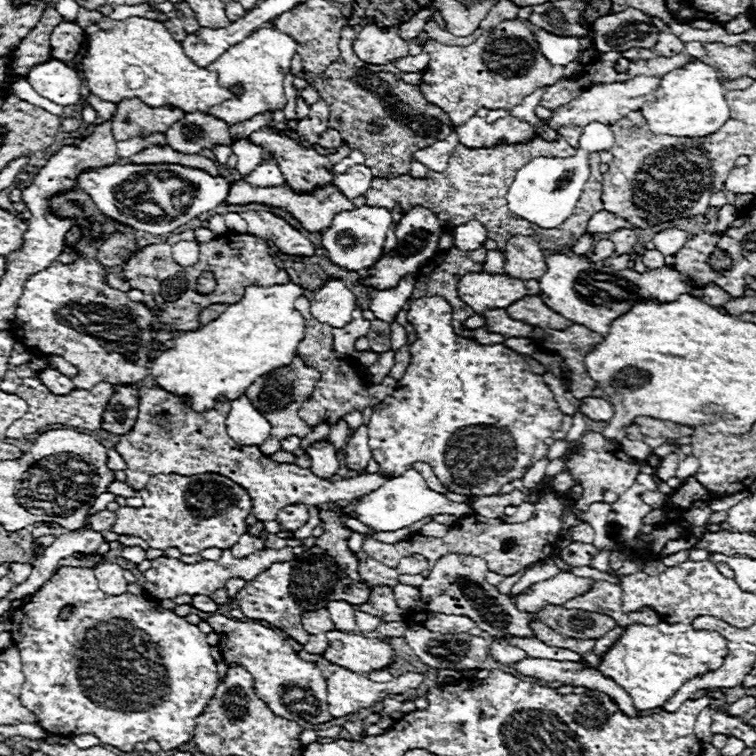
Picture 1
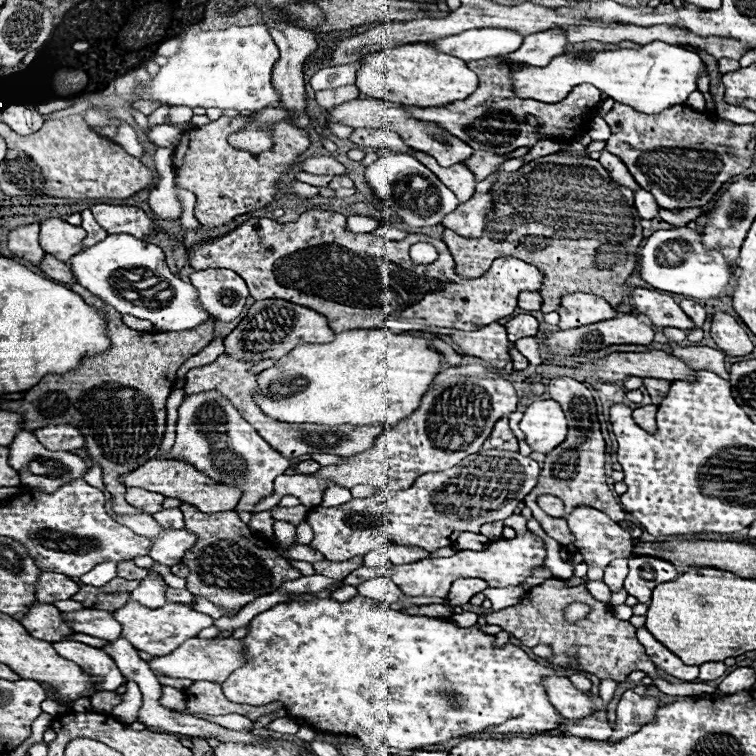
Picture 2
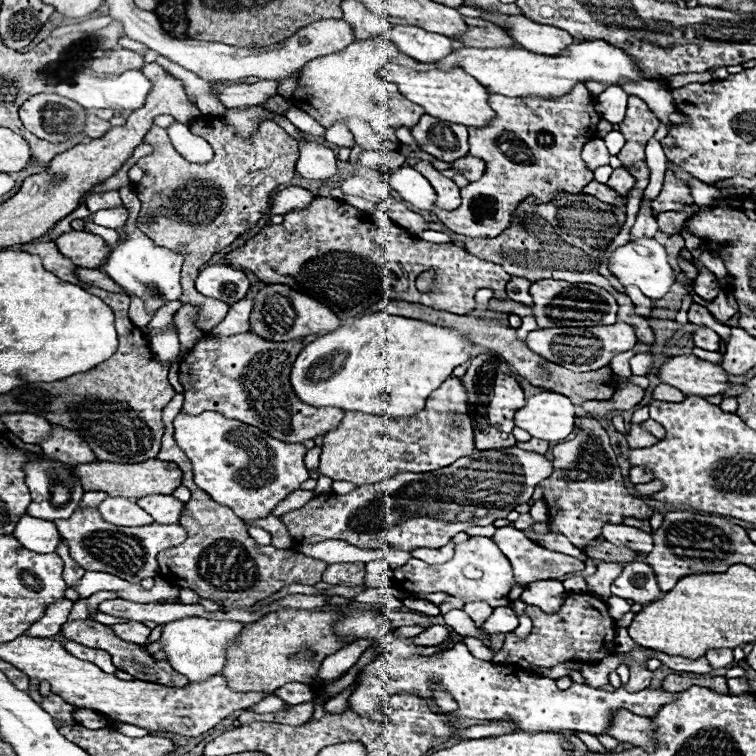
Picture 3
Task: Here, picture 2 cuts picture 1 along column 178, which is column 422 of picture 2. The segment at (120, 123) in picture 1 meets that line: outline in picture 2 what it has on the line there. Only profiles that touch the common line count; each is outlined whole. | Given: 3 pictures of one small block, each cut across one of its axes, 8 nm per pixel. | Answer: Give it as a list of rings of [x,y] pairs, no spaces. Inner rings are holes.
[[[484,58],[484,60],[470,60],[468,68],[474,70],[480,78],[478,90],[462,100],[454,102],[450,106],[440,106],[440,108],[412,108],[408,106],[410,114],[418,120],[430,120],[438,122],[444,130],[450,130],[450,134],[462,138],[468,146],[474,150],[484,150],[484,152],[494,152],[494,154],[508,154],[514,152],[522,146],[534,146],[536,142],[544,140],[546,136],[554,136],[554,140],[572,140],[580,132],[584,134],[588,130],[588,124],[592,120],[594,108],[602,100],[602,92],[596,90],[594,86],[576,86],[572,94],[556,104],[542,104],[534,100],[524,100],[518,98],[512,90],[512,78],[508,70],[506,58]]]

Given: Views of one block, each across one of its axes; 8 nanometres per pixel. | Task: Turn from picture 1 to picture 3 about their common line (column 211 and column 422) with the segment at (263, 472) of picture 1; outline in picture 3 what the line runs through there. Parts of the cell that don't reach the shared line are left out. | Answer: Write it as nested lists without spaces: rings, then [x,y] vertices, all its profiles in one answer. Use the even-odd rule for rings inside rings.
[[[448,378],[438,390],[434,390],[426,402],[426,408],[410,418],[386,418],[372,414],[344,414],[342,424],[324,436],[324,446],[320,454],[318,472],[332,480],[354,482],[356,486],[376,484],[382,478],[400,474],[400,472],[432,472],[450,466],[456,458],[470,456],[474,452],[474,426],[470,418],[468,392],[462,384],[462,378]]]

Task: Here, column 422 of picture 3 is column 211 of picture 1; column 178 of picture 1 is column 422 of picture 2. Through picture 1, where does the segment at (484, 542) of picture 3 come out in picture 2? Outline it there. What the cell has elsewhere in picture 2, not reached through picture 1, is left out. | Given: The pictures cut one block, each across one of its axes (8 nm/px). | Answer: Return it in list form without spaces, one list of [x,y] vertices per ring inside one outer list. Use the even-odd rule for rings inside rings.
[[[534,532],[528,534],[516,534],[512,540],[498,540],[492,542],[482,552],[470,552],[470,550],[458,550],[450,558],[434,558],[434,560],[418,560],[410,564],[396,564],[392,580],[400,586],[402,592],[410,596],[436,596],[444,598],[450,590],[450,584],[456,578],[482,578],[490,588],[508,588],[508,586],[520,586],[528,576],[532,566],[540,566],[546,558],[546,544],[540,536]]]

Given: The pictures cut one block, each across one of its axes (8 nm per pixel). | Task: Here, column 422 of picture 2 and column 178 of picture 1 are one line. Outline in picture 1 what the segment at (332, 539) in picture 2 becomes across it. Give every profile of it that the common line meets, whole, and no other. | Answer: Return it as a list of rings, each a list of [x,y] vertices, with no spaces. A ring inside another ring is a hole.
[[[156,474],[148,480],[140,496],[144,498],[140,510],[119,507],[112,532],[140,536],[150,548],[166,550],[174,546],[182,554],[198,554],[206,548],[230,548],[244,532],[260,534],[256,526],[248,528],[244,524],[244,512],[248,510],[250,500],[248,492],[220,474],[196,474],[190,478],[182,478],[180,474]],[[212,516],[216,520],[214,524],[196,524]]]

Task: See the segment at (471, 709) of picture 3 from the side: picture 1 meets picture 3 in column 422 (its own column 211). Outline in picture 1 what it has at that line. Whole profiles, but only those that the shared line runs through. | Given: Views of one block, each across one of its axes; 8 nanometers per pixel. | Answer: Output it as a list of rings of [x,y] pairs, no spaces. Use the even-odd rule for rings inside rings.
[[[62,568],[54,578],[50,578],[38,592],[32,594],[32,602],[20,606],[14,614],[12,614],[12,642],[18,646],[20,650],[20,658],[22,658],[22,672],[26,676],[26,682],[22,686],[22,706],[26,706],[28,710],[34,710],[34,714],[38,714],[38,724],[50,732],[50,734],[60,734],[60,736],[68,736],[68,734],[94,734],[96,738],[100,738],[102,744],[110,744],[122,752],[132,752],[134,744],[138,742],[148,742],[148,740],[156,740],[160,744],[162,750],[172,750],[178,748],[180,744],[186,744],[192,740],[194,736],[194,720],[198,714],[204,712],[204,708],[208,706],[210,698],[214,696],[214,690],[218,686],[218,674],[216,674],[216,660],[210,656],[210,644],[206,642],[206,634],[198,630],[198,626],[188,624],[182,616],[176,616],[172,610],[166,610],[160,606],[160,602],[156,598],[148,600],[144,596],[134,596],[130,592],[120,594],[120,596],[108,596],[106,592],[102,592],[98,588],[98,580],[94,576],[92,568]],[[66,604],[74,604],[74,612],[70,614],[70,618],[66,622],[56,620],[58,612],[62,606]]]

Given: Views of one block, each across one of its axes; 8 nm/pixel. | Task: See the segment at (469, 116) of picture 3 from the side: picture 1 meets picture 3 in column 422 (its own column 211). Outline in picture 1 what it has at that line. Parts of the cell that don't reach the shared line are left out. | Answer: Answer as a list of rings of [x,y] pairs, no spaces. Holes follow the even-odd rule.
[[[104,16],[98,24],[86,26],[84,28],[86,36],[86,50],[80,58],[80,70],[88,82],[88,90],[104,98],[106,102],[120,102],[124,98],[140,98],[152,108],[172,104],[184,112],[208,112],[212,106],[218,106],[234,96],[242,94],[242,86],[232,86],[232,88],[220,88],[218,86],[218,74],[210,72],[206,68],[196,66],[190,58],[186,58],[180,42],[172,38],[172,34],[166,30],[162,22],[148,20],[148,18],[126,18],[126,20],[110,20]]]

